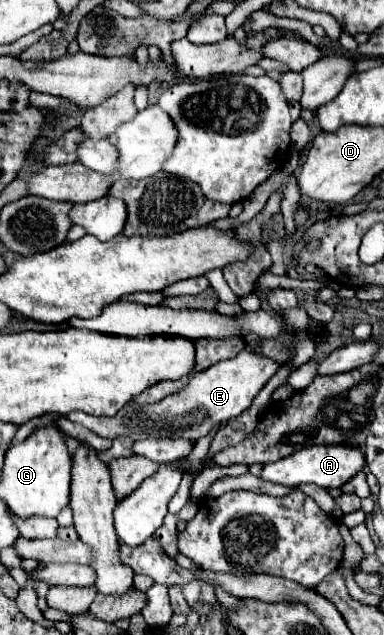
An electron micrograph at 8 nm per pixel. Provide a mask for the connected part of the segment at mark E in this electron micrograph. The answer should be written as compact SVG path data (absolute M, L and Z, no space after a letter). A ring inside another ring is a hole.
M246 347L238 357L230 361L220 361L210 369L196 373L186 389L166 397L154 405L124 405L114 417L90 417L82 411L68 413L66 417L72 423L80 423L86 429L102 435L102 437L130 437L134 441L146 439L148 435L154 437L186 437L186 439L200 439L204 437L216 423L224 423L232 417L238 417L244 409L250 407L250 401L260 393L260 389L268 383L268 379L280 369L278 361L262 355L254 347Z

